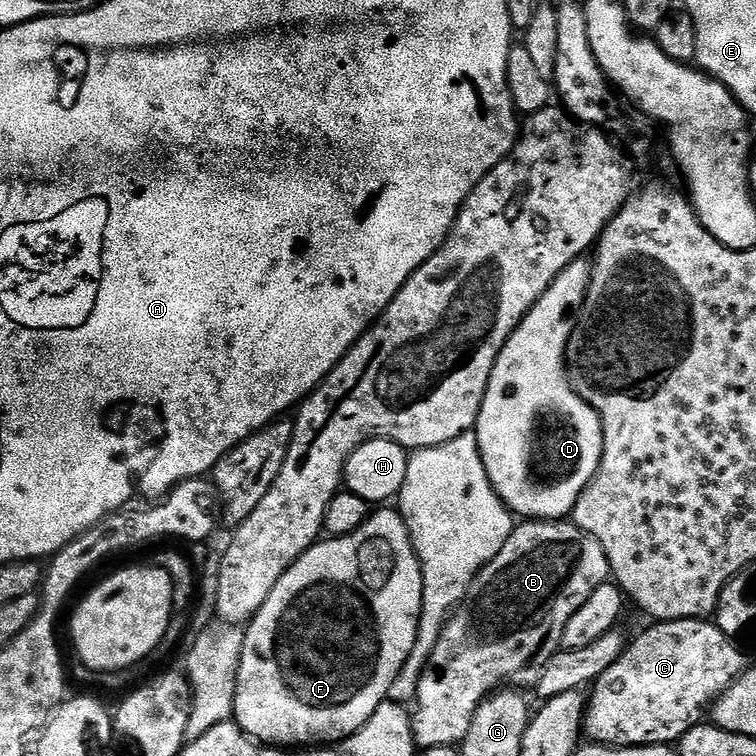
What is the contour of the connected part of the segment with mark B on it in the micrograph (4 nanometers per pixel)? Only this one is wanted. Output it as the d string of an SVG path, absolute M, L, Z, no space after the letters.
M533 520L513 527L502 550L474 578L470 590L444 624L442 634L420 676L414 701L412 733L421 749L459 745L470 730L470 722L480 703L505 686L535 685L550 658L561 651L566 622L598 590L609 583L608 559L590 534L571 522Z

